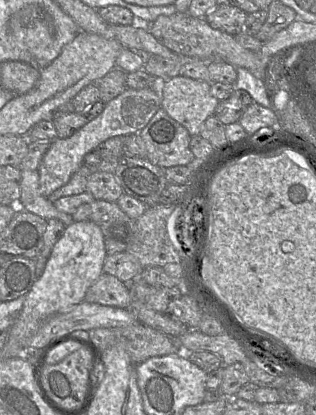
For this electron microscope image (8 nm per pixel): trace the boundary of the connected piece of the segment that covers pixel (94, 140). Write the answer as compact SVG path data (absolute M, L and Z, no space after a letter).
M160 84L154 88L127 88L116 98L106 103L101 114L88 121L73 135L51 141L38 168L40 194L47 198L54 191L64 186L72 175L83 166L84 157L95 151L107 139L115 136L138 134L160 108Z

